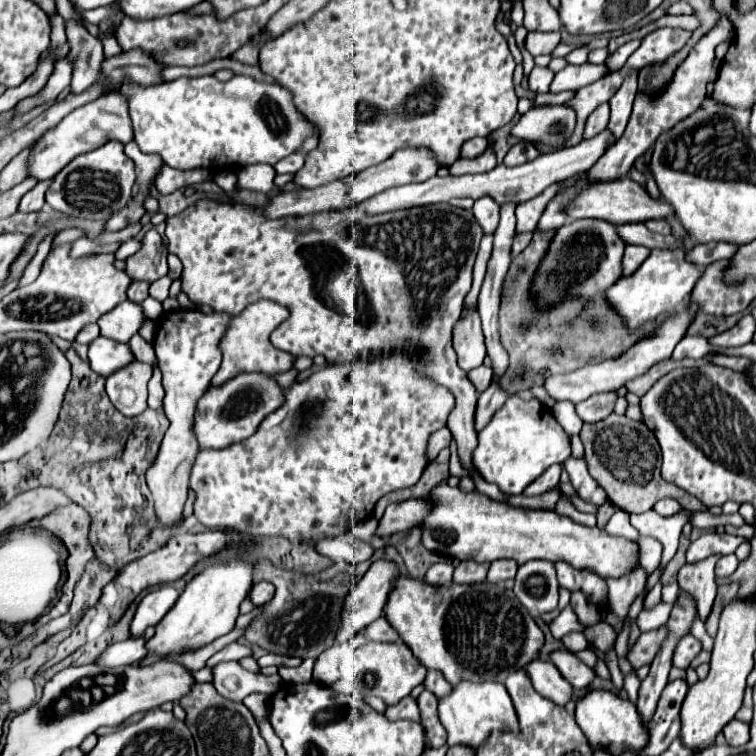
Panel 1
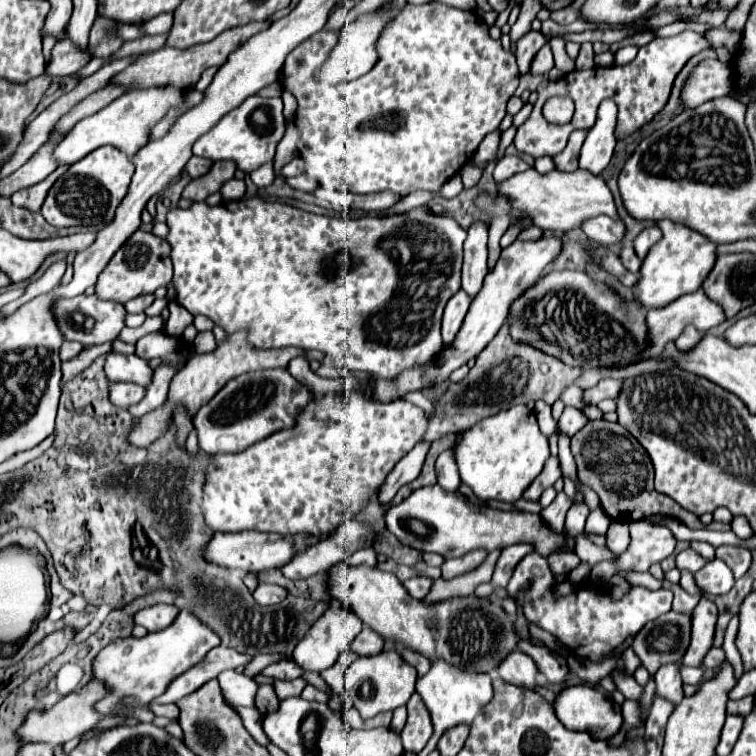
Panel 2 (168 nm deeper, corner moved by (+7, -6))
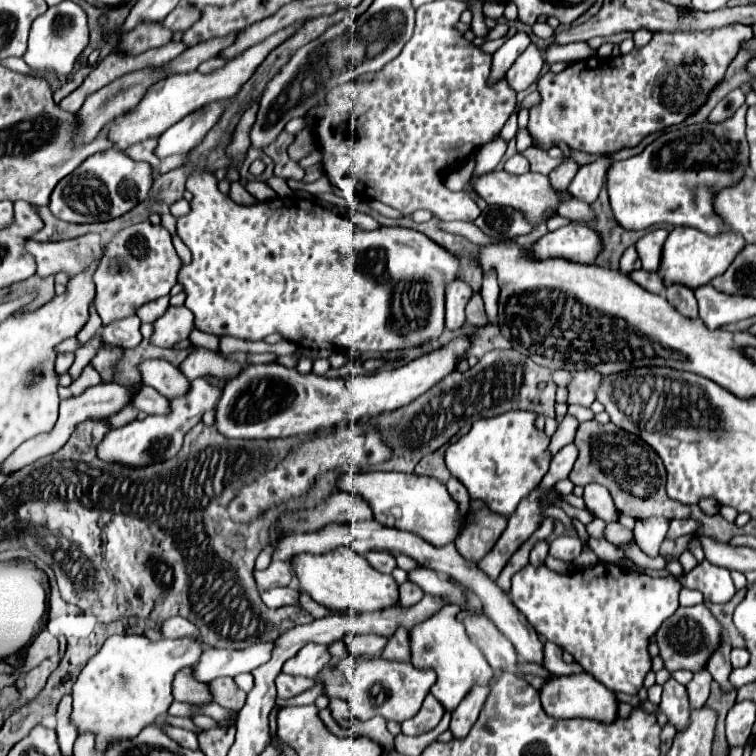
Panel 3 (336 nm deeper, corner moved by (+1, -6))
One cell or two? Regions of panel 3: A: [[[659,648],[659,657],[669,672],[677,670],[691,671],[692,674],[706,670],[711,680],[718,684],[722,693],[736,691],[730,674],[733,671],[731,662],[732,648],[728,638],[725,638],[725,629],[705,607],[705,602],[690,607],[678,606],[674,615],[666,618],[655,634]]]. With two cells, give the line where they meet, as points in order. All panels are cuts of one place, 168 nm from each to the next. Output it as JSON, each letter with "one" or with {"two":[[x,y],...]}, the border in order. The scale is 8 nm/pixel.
{"A":{"two":[[724,637],[709,656],[705,669]]}}

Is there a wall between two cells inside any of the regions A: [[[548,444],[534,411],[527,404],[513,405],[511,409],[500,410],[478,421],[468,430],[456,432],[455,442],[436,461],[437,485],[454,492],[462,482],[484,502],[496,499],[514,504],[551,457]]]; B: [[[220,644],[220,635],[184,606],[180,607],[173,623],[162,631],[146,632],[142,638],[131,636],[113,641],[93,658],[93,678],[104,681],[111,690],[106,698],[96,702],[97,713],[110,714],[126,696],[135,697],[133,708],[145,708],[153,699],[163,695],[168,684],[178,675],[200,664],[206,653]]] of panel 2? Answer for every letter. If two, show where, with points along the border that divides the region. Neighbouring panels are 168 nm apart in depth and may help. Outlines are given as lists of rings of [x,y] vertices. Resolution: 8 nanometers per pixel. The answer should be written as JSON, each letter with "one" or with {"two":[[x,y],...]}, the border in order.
{"A":{"two":[[465,430],[453,454],[461,481]]},"B":"one"}

